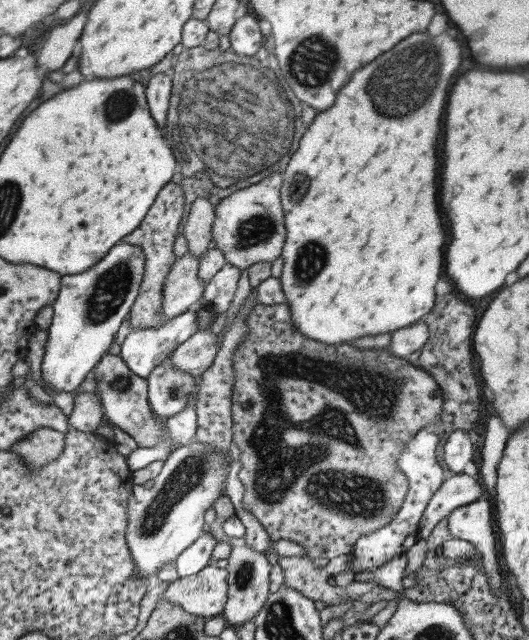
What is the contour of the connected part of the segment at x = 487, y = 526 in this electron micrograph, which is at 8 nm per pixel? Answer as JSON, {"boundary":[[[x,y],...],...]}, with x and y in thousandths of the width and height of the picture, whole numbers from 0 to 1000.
{"boundary":[[[902,780],[892,786],[854,797],[841,809],[841,822],[856,841],[885,845],[898,855],[905,877],[921,905],[926,927],[947,928],[945,900],[938,881],[938,855],[930,820],[926,819],[926,788]]]}

